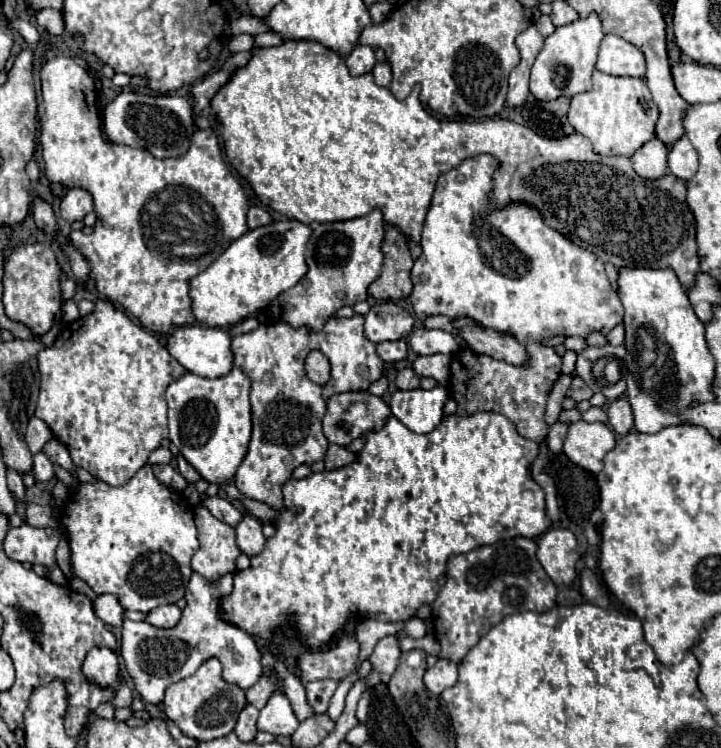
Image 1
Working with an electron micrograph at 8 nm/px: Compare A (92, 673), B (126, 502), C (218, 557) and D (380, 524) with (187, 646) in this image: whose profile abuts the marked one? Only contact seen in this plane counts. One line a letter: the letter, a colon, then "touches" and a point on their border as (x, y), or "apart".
A: touches (120, 658)
B: touches (187, 584)
C: touches (208, 580)
D: touches (229, 622)

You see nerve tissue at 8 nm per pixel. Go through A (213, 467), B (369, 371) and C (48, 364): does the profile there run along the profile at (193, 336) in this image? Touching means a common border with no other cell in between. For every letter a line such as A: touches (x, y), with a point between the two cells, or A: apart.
A: touches (209, 377)
B: touches (231, 352)
C: touches (175, 358)

